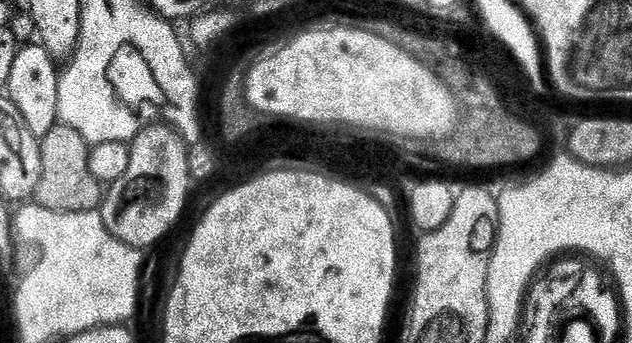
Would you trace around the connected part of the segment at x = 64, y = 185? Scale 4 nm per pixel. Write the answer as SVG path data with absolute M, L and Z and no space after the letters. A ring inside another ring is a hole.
M57 123L46 136L41 137L40 150L40 182L36 182L33 203L42 208L57 212L92 212L101 205L104 199L104 188L92 178L88 171L88 154L91 145L85 138L76 134L72 126Z

